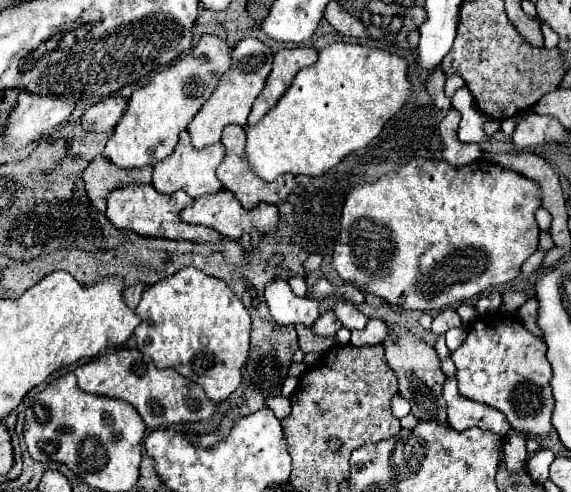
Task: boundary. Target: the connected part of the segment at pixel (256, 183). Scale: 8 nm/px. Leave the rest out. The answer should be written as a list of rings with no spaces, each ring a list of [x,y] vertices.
[[[226,125],[224,133],[222,133],[222,145],[226,149],[226,155],[224,155],[224,161],[220,163],[220,167],[216,169],[216,177],[222,181],[224,189],[234,193],[234,197],[242,203],[244,209],[254,209],[258,203],[280,203],[296,189],[296,181],[292,175],[280,175],[276,181],[266,183],[266,181],[260,181],[248,169],[248,163],[244,161],[244,153],[242,153],[244,151],[244,129],[242,127]]]

